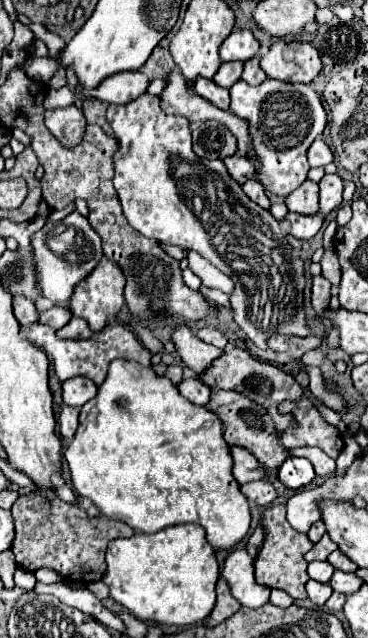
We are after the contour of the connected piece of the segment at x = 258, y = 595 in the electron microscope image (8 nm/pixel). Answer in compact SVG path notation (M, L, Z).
M233 550L223 568L223 578L231 584L233 596L249 608L261 608L269 602L269 588L261 586L253 576L253 558L243 550Z

